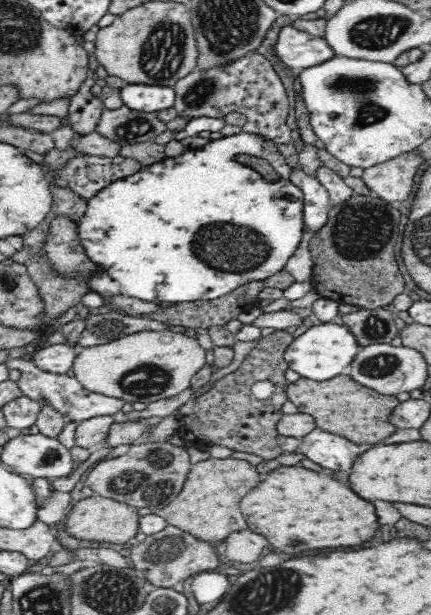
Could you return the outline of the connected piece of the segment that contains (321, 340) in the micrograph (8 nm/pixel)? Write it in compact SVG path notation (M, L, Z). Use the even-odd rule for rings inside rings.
M336 320L315 325L295 337L285 349L284 360L288 367L297 372L300 377L323 382L345 373L351 361L355 359L359 348L360 345L351 330Z

